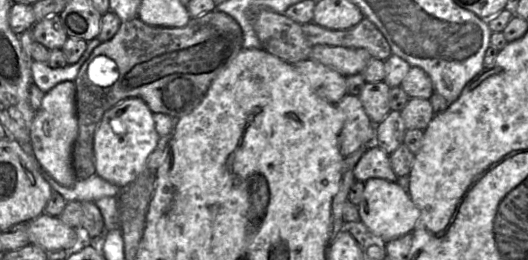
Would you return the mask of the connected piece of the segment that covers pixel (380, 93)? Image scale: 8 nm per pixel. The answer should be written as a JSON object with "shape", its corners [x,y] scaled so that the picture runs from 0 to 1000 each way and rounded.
{"shape":[[[727,312],[693,315],[678,365],[695,442],[710,481],[722,473],[741,431],[739,342]]]}

